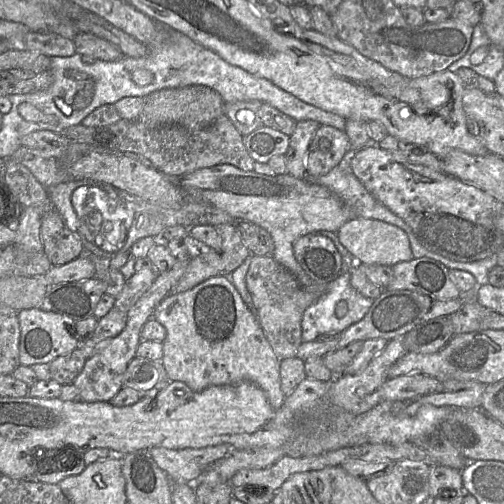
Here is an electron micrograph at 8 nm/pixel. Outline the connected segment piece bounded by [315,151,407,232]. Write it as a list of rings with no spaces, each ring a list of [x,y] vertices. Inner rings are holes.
[[[348,151],[338,166],[333,168],[326,175],[317,178],[315,181],[318,184],[327,187],[332,193],[343,200],[352,211],[352,218],[370,218],[381,220],[386,223],[395,225],[406,232],[407,224],[405,223],[405,221],[394,214],[381,202],[379,202],[371,193],[369,193],[364,185],[360,182],[360,180],[354,175],[350,164],[354,154],[355,153],[349,153]]]

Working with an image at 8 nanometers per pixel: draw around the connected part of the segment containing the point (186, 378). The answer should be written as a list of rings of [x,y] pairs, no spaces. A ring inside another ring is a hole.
[[[217,275],[192,289],[168,294],[154,310],[153,319],[166,329],[161,362],[170,381],[182,381],[193,391],[211,386],[231,385],[249,381],[267,395],[270,405],[279,409],[286,395],[281,389],[280,361],[259,324],[254,312],[246,305],[228,275]]]

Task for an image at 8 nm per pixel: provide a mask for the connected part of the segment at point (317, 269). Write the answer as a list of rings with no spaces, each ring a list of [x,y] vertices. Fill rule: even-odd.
[[[320,232],[300,236],[293,245],[294,257],[312,282],[330,284],[343,272],[343,258],[333,241]]]

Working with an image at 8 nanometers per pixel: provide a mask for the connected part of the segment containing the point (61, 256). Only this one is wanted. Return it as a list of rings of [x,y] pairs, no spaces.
[[[53,208],[42,216],[40,235],[43,251],[52,266],[68,263],[84,253],[81,239],[67,227]]]

